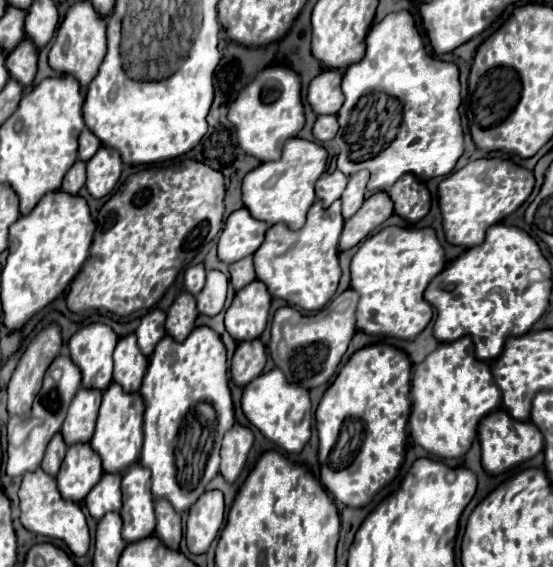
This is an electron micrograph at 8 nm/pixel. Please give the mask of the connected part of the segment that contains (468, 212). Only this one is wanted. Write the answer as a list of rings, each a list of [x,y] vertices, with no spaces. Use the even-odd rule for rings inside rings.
[[[478,158],[470,160],[464,168],[444,176],[438,184],[440,212],[444,234],[450,244],[464,248],[476,246],[484,240],[488,226],[512,214],[532,192],[534,174],[506,158]]]

